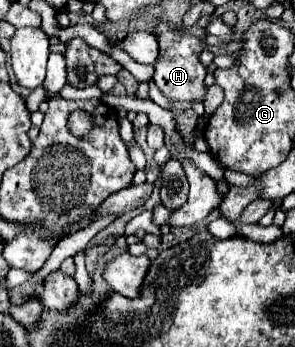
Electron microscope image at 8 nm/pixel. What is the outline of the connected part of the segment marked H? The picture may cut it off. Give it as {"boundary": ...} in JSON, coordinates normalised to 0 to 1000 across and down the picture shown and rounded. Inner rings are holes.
{"boundary":[[[532,69],[532,98],[539,98],[539,144],[546,144],[539,184],[525,184],[525,213],[519,213],[532,254],[580,294],[688,288],[695,259],[702,259],[688,242],[702,196],[675,179],[675,150],[688,144],[681,121],[647,98],[627,98],[614,86],[586,86],[573,69]]]}

